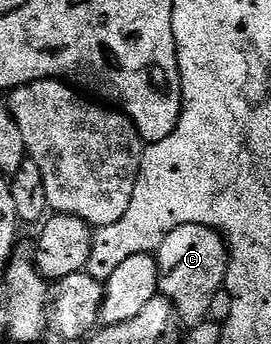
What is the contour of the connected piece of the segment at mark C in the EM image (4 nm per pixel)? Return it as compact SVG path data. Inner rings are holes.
M180 223L169 228L156 252L158 261L158 290L161 298L172 301L187 328L207 322L212 297L226 286L226 271L230 253L225 239L218 231L204 225Z

